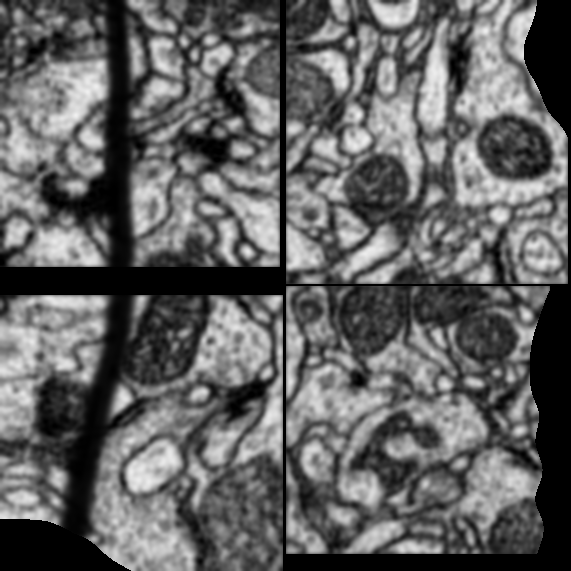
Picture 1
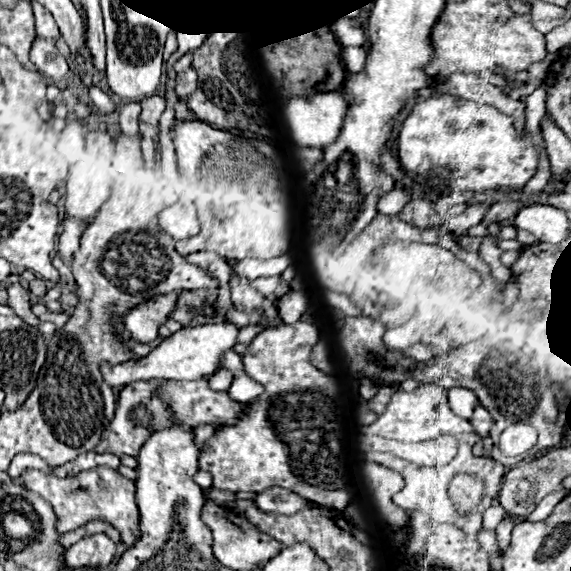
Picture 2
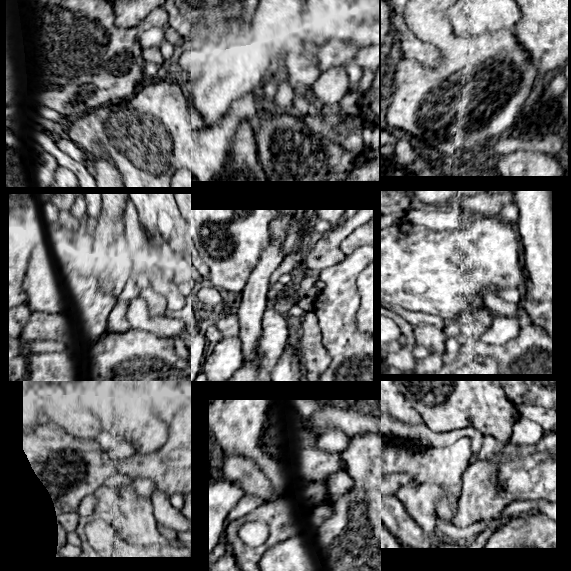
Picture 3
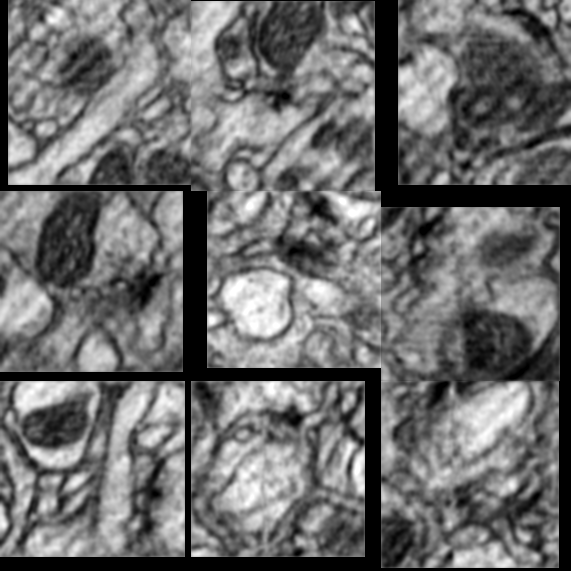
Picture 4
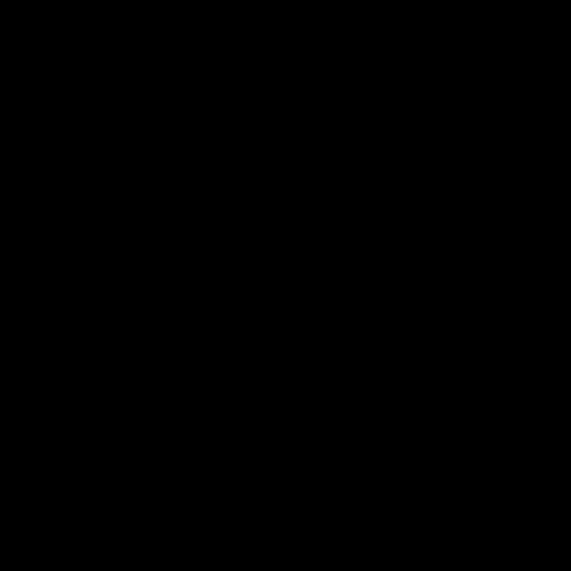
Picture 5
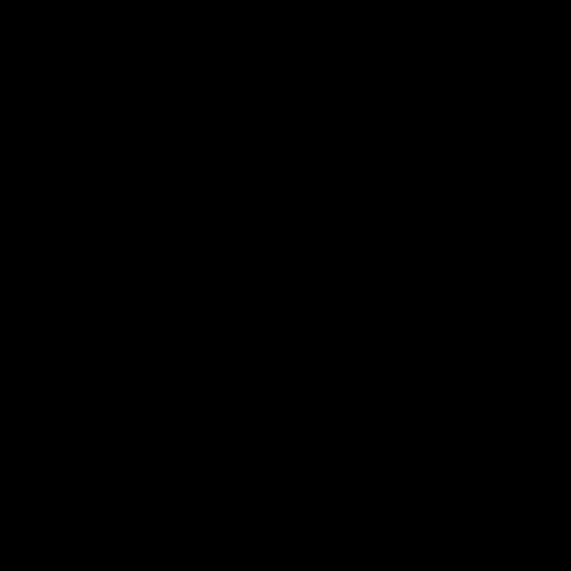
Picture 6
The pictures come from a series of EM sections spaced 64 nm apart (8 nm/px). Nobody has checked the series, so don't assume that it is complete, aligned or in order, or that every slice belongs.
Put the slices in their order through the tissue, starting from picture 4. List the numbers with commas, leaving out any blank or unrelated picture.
4, 1, 2, 3

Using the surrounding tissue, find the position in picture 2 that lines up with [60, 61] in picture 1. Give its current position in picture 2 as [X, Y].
[430, 247]

